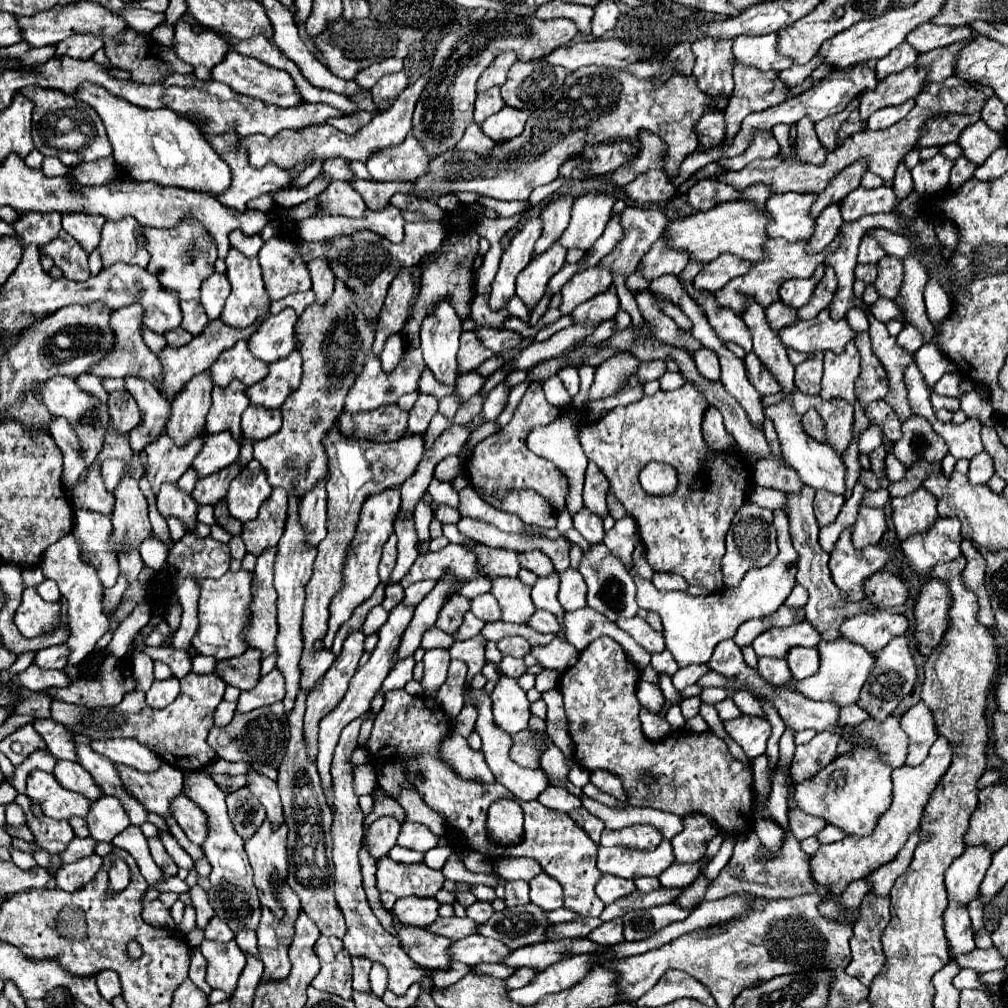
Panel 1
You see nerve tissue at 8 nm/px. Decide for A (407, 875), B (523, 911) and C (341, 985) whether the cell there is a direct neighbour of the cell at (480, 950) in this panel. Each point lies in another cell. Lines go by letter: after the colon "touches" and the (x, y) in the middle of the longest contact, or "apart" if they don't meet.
A: apart
B: touches (496, 939)
C: apart

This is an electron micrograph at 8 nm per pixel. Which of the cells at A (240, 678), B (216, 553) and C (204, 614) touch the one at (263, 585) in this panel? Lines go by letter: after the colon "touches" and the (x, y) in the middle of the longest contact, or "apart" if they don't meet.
A: touches (258, 649)
B: apart
C: touches (250, 610)

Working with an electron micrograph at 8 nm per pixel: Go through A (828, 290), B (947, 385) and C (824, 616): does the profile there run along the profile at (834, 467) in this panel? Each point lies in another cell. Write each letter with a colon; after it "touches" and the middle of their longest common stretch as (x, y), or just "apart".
A: apart
B: apart
C: touches (809, 486)

